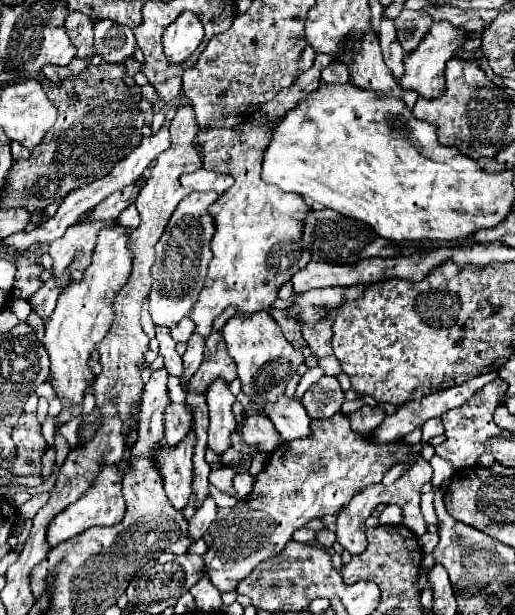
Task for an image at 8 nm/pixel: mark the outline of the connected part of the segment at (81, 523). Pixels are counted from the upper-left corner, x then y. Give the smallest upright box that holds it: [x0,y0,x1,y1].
[47,465,125,547]

